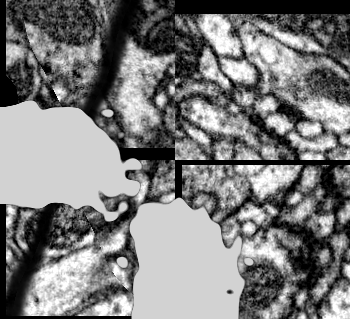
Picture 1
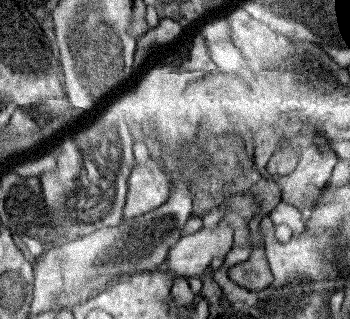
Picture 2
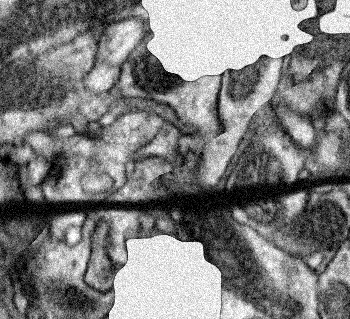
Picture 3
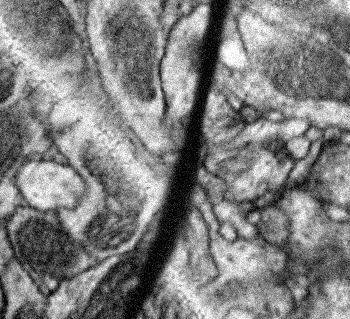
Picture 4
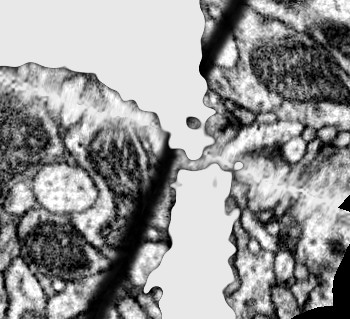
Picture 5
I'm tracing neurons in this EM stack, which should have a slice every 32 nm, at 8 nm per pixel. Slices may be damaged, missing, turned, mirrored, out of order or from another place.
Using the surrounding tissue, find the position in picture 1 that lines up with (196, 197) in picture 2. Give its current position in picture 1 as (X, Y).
(153, 180)

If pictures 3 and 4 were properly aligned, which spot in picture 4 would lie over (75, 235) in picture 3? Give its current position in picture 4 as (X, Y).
(225, 229)

